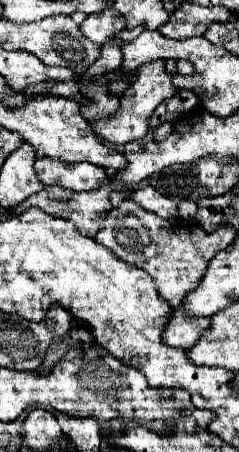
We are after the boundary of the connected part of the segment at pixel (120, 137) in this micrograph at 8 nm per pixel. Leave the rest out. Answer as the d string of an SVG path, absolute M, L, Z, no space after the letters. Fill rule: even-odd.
M157 60L157 62L149 62L143 64L137 72L135 72L135 80L129 82L127 90L119 96L119 108L113 116L105 116L101 120L91 120L91 128L97 136L101 136L103 140L123 146L131 140L137 140L141 136L147 134L147 120L153 114L153 110L157 108L157 104L161 104L163 100L175 96L179 92L179 88L173 84L171 76L165 70L165 62Z

